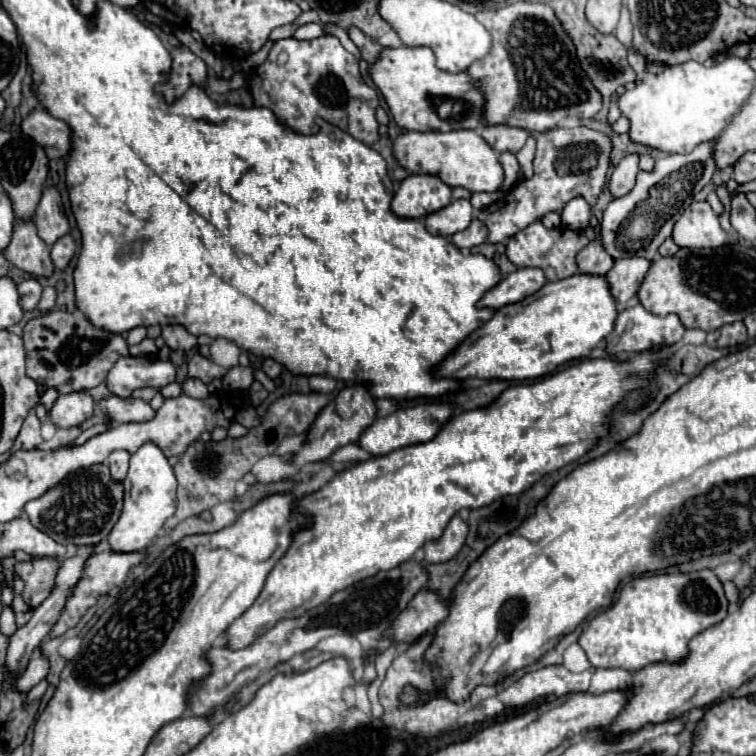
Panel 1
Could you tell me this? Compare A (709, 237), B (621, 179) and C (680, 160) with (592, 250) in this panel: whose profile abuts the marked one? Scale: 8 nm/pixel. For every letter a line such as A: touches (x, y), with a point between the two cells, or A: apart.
A: apart
B: apart
C: touches (606, 250)

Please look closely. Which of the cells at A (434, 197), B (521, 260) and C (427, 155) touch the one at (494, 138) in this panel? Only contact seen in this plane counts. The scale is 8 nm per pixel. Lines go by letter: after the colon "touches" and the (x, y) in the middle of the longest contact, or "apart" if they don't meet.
A: apart
B: apart
C: touches (487, 142)

